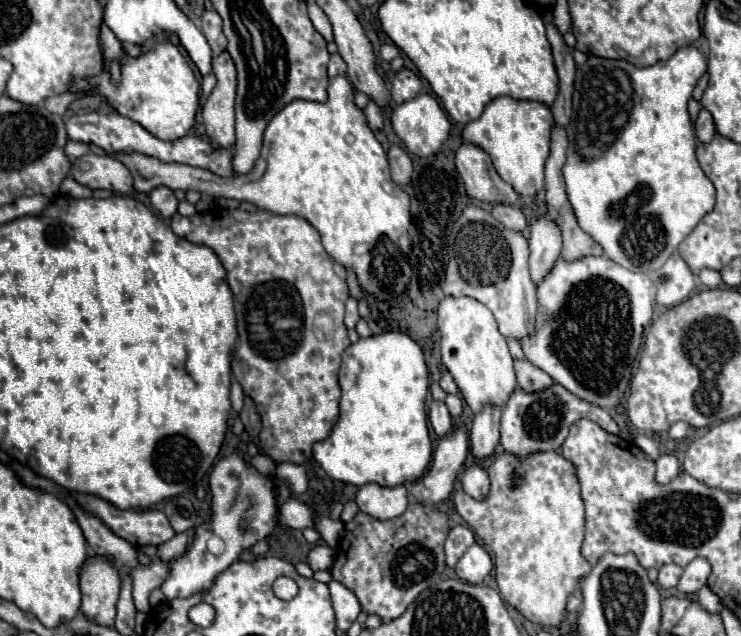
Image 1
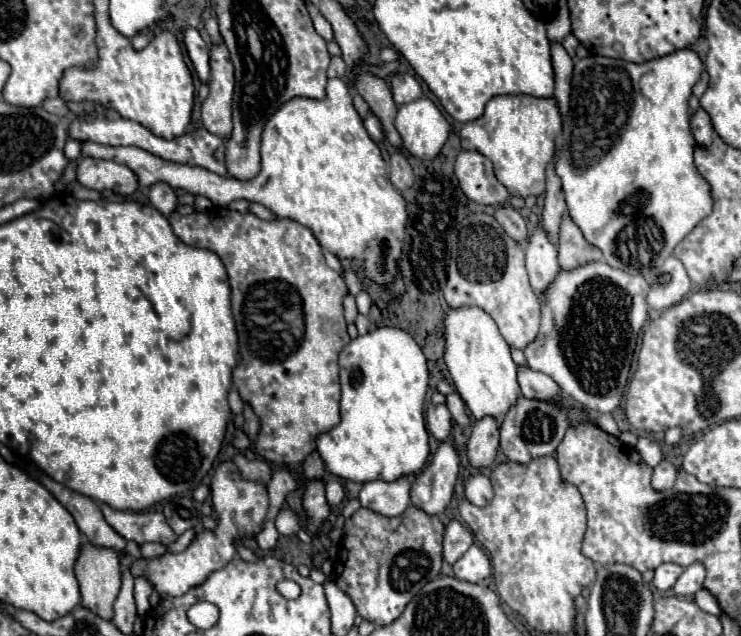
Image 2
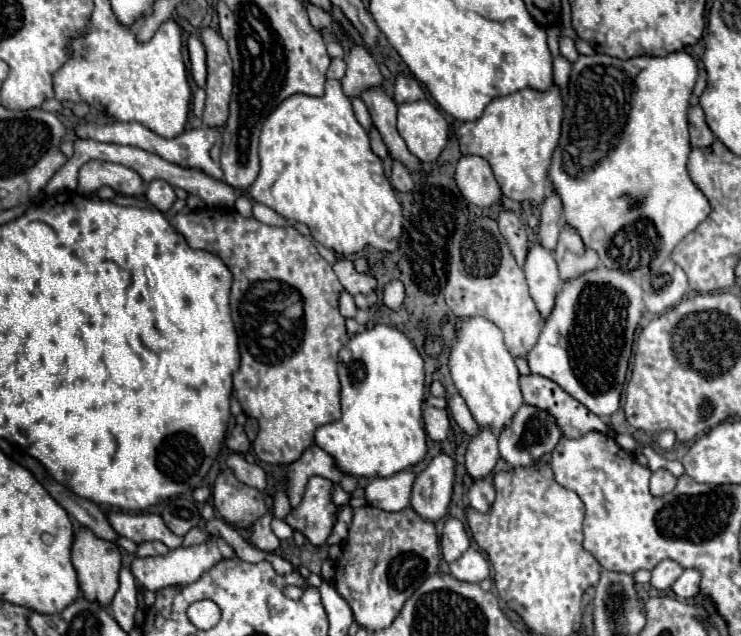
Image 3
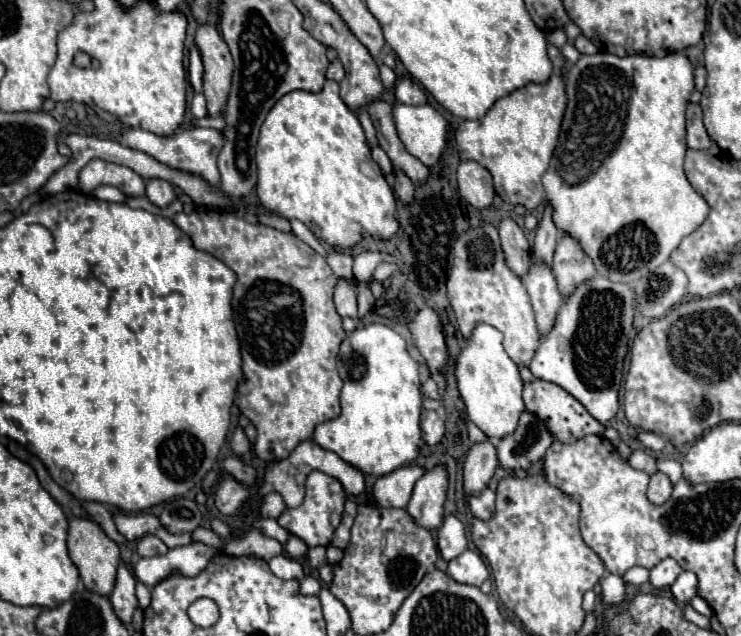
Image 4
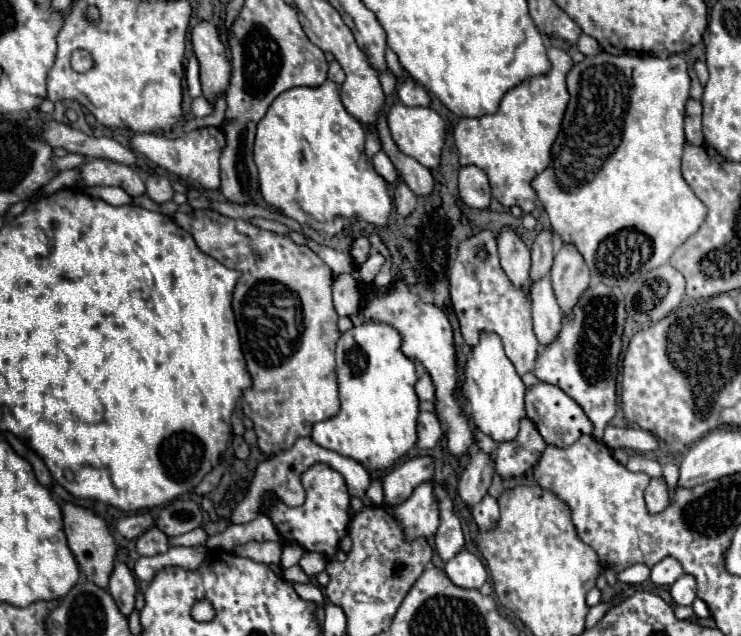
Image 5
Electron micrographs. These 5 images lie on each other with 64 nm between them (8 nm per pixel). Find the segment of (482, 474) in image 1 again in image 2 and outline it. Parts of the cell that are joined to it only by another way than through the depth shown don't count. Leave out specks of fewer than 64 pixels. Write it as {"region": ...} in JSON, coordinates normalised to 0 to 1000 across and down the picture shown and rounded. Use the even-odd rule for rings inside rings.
{"region":[[[650,742],[637,745],[637,748],[629,755],[626,777],[629,777],[629,783],[632,783],[637,792],[653,799],[653,796],[661,789],[661,783],[664,783],[661,752],[659,752],[656,745],[650,745]]]}

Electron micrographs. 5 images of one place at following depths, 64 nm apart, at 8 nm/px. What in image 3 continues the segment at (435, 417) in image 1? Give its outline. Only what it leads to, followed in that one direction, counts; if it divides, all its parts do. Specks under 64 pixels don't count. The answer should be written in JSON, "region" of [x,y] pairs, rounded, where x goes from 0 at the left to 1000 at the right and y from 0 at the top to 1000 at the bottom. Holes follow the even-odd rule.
{"region":[[[575,638],[572,648],[570,648],[570,654],[572,654],[575,682],[578,682],[586,695],[596,695],[596,692],[605,686],[605,676],[607,676],[602,645],[591,645],[591,642]]]}

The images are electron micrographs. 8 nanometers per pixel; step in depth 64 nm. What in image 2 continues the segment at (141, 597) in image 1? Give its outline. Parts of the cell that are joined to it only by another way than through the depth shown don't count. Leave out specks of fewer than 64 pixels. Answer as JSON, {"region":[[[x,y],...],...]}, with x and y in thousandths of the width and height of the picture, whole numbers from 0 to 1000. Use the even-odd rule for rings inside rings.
{"region":[[[182,909],[181,914],[181,940],[184,947],[185,961],[189,967],[198,965],[204,951],[201,948],[202,936],[206,925],[202,925],[202,915],[197,909]]]}

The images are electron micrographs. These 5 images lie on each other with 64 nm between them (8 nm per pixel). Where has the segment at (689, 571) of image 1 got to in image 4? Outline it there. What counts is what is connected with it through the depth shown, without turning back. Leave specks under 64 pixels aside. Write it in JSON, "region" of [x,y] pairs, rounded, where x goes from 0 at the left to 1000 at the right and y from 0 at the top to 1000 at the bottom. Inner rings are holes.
{"region":[[[920,899],[907,918],[907,934],[918,950],[928,950],[942,934],[942,912],[937,899]]]}

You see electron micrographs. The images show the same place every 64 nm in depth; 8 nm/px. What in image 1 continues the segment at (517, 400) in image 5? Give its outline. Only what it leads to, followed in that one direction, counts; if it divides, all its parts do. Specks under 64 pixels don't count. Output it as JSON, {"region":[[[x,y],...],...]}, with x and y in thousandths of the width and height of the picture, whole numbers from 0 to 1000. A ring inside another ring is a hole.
{"region":[[[599,469],[591,484],[591,519],[596,525],[596,569],[621,610],[623,626],[642,651],[653,635],[680,635],[699,610],[694,566],[686,553],[683,531],[672,522],[664,491],[640,469]]]}

